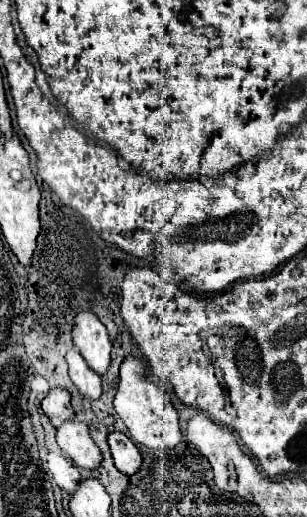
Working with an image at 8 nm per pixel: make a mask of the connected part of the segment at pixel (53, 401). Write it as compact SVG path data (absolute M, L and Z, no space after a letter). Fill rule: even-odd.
M54 388L42 400L42 410L50 420L72 420L74 410L70 404L70 394L64 388Z

